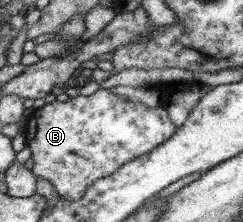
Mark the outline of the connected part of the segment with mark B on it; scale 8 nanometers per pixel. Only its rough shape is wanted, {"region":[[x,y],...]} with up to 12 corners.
{"region":[[98,87],[27,120],[61,200],[160,147],[167,111]]}

